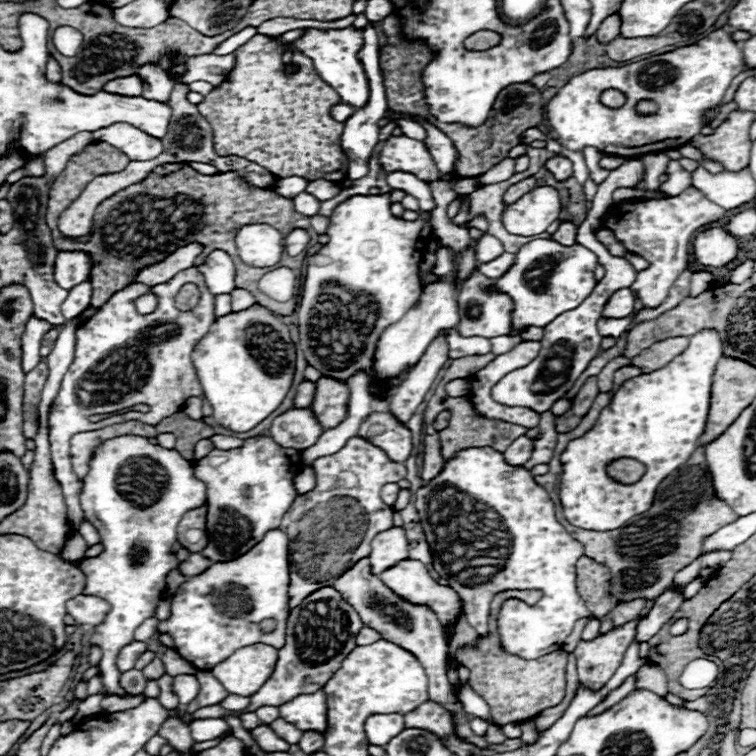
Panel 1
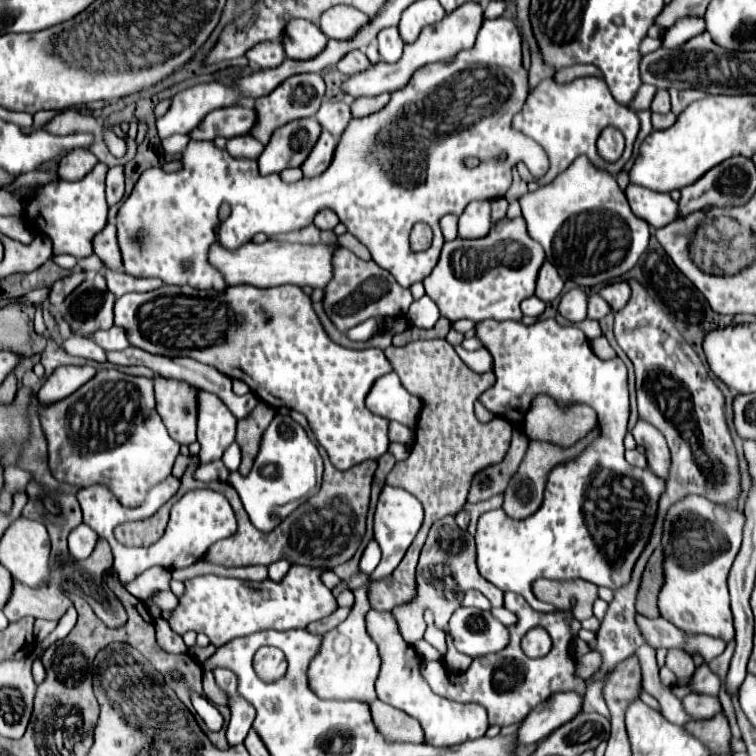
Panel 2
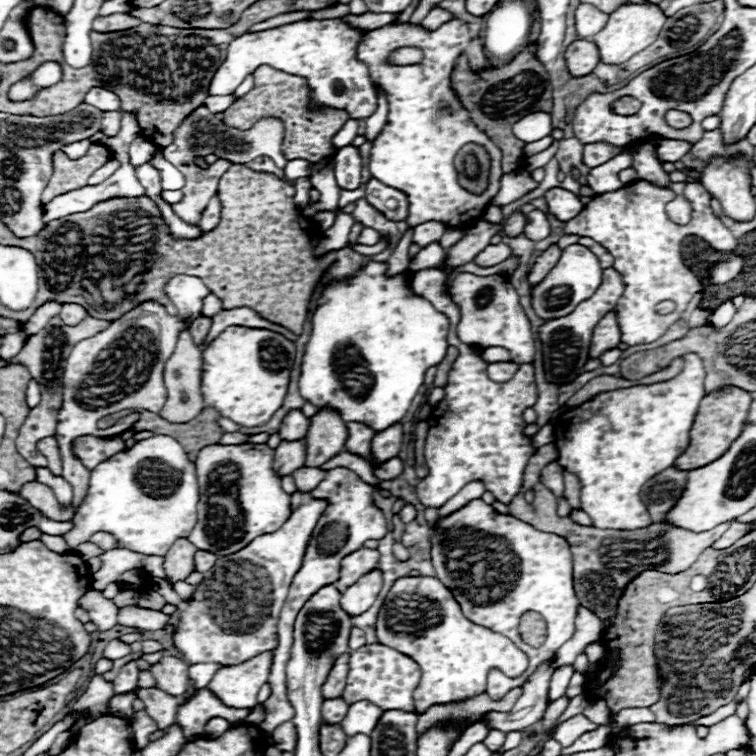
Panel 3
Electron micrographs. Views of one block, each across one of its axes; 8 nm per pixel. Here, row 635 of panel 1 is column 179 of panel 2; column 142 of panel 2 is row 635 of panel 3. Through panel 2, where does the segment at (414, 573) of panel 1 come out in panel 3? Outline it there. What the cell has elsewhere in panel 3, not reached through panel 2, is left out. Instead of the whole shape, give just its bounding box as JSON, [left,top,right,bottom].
[376,576,528,714]

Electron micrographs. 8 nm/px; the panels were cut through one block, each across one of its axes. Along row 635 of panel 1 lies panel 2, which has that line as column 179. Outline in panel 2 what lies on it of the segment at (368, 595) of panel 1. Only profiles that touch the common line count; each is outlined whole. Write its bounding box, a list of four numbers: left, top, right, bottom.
[154,376,198,444]

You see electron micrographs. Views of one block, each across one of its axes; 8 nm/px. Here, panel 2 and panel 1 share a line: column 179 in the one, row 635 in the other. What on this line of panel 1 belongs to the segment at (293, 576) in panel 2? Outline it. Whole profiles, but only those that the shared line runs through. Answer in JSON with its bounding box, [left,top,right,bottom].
[574,620,638,688]

